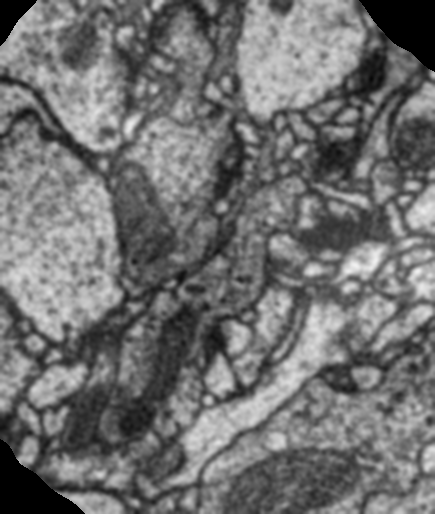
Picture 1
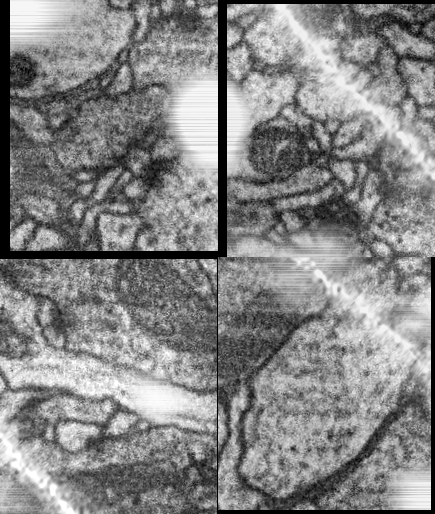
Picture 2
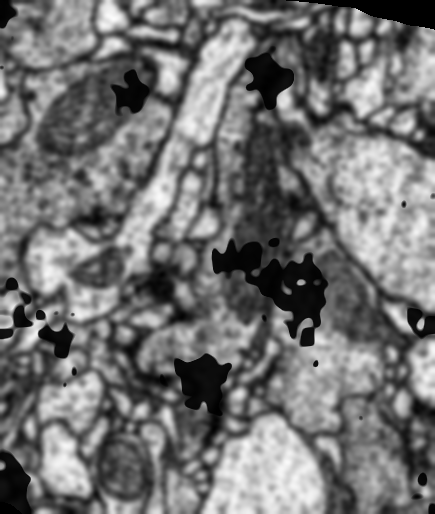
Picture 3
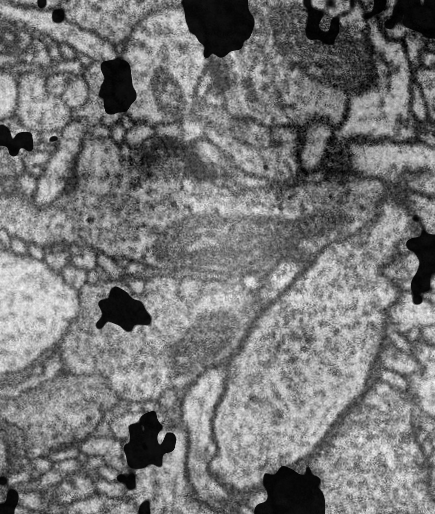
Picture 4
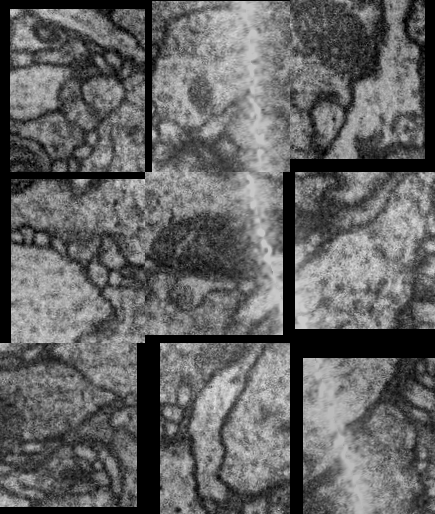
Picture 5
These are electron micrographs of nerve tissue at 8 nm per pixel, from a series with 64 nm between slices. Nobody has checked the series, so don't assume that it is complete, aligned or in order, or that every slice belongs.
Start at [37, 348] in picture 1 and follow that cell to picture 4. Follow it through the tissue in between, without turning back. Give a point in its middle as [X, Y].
[392, 358]

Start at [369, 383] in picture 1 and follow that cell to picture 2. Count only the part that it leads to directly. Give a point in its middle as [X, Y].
[47, 315]

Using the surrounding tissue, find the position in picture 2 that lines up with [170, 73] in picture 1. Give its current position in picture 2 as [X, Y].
[133, 128]

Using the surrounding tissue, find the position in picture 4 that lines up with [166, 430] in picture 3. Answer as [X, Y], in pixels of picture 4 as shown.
[32, 202]

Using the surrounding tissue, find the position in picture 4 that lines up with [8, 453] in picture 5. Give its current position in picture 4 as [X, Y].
[26, 470]

